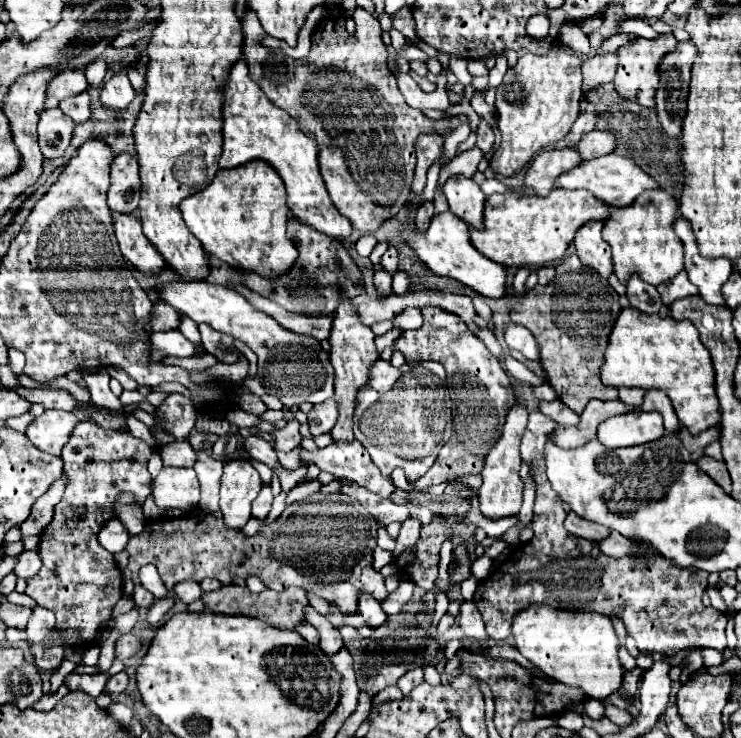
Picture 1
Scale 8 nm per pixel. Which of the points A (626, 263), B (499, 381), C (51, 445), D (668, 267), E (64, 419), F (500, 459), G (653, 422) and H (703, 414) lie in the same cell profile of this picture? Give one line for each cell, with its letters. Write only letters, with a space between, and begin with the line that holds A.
A D
B
C E
F
G
H

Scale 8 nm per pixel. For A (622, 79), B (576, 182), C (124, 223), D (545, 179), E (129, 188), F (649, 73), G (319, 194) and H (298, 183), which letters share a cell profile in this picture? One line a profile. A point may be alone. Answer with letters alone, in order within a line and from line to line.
A F
B
C
D
E
G H

